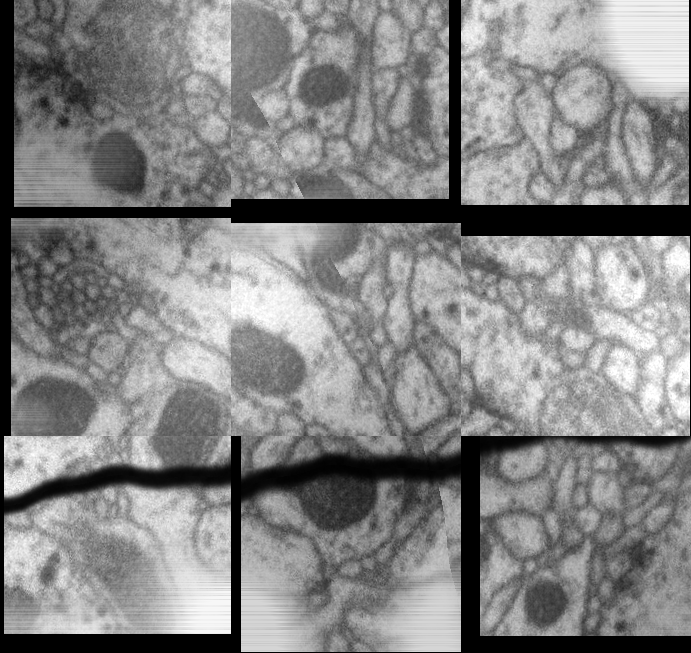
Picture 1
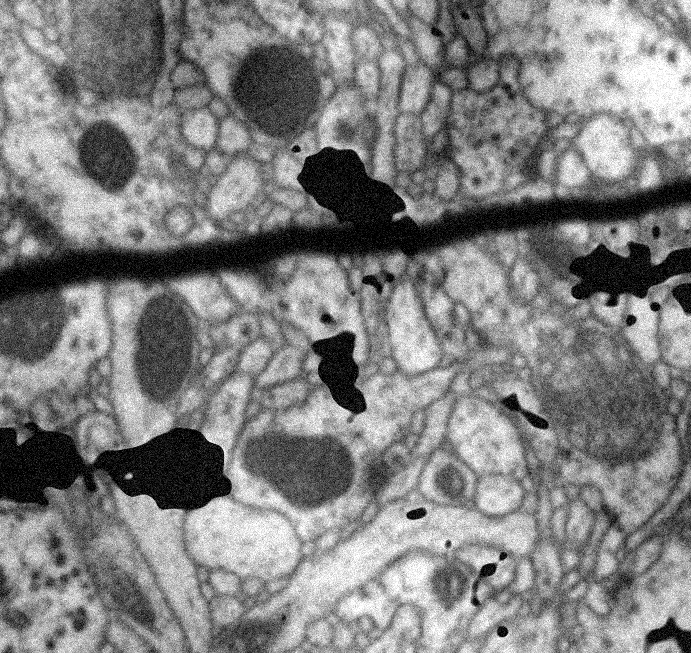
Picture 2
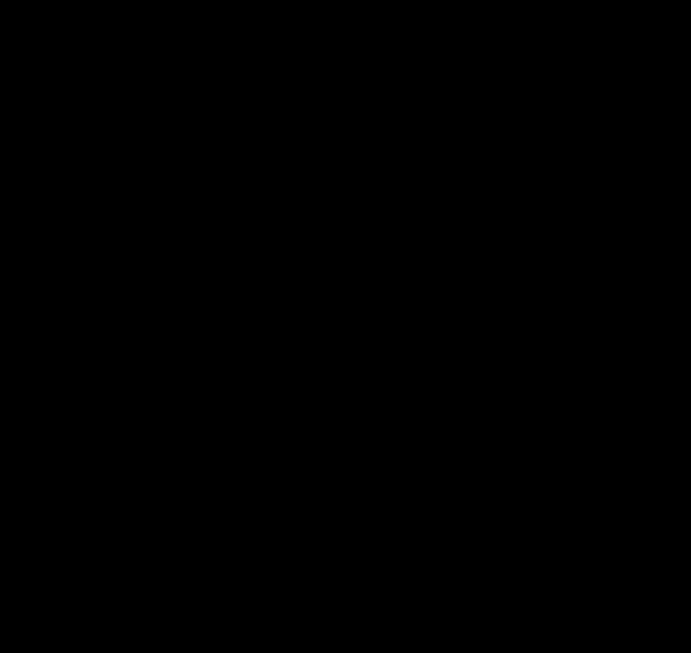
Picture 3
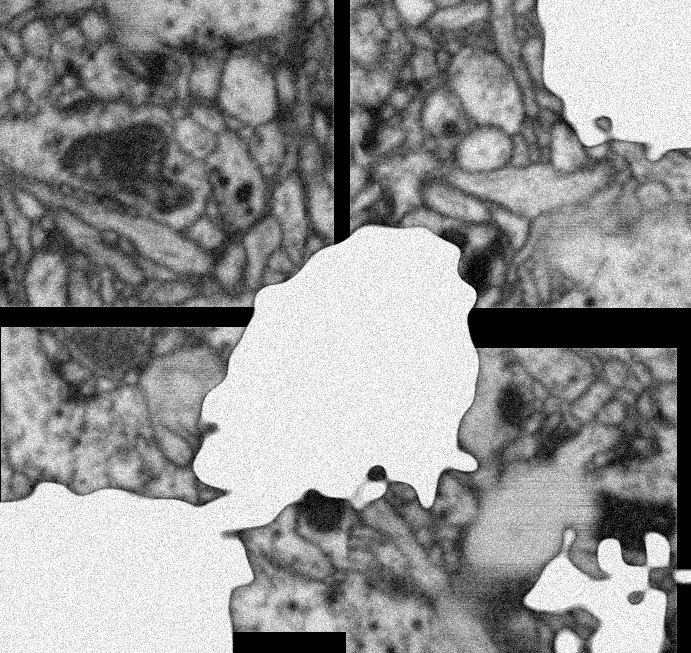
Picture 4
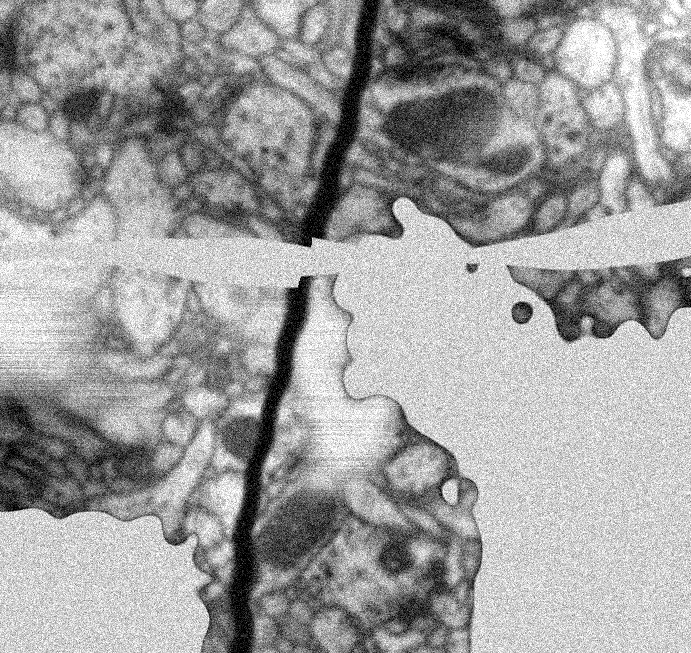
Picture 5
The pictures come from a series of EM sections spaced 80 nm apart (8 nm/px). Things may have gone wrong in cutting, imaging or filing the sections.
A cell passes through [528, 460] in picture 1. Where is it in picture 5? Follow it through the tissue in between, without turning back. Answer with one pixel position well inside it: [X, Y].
[413, 472]

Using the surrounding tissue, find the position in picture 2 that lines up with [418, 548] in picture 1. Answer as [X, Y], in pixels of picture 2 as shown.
[393, 524]

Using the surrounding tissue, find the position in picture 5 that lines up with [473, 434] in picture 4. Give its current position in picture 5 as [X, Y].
[128, 343]

